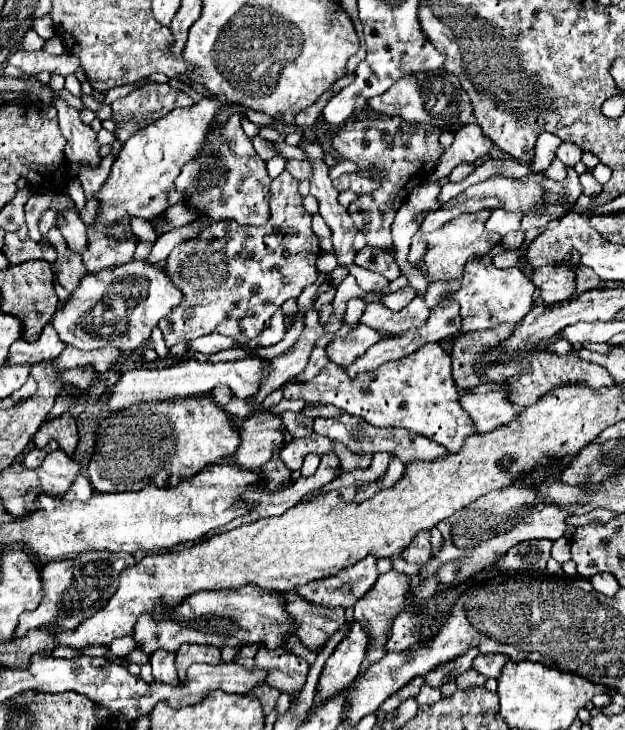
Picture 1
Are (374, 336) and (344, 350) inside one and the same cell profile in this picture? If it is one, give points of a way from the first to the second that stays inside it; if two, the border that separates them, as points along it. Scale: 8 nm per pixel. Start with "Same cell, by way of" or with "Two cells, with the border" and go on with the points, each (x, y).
Same cell, by way of (359, 346)

